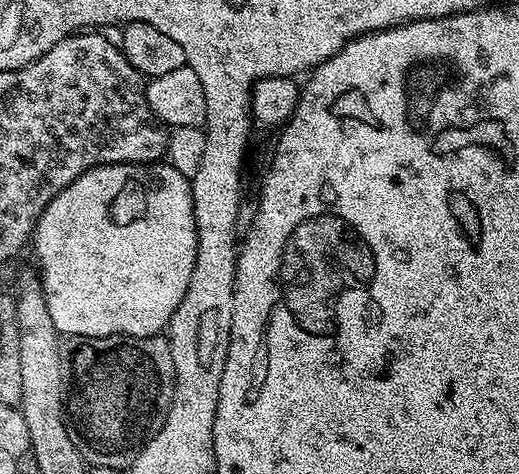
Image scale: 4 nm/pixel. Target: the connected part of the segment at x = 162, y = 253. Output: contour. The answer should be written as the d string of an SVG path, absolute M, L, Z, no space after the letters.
M167 163L99 165L74 179L74 183L70 183L70 187L60 192L46 207L34 230L34 245L35 241L36 257L40 260L38 276L44 286L46 307L50 307L50 319L54 319L54 327L59 333L68 337L154 337L163 334L172 321L174 311L178 311L178 303L182 303L182 295L186 295L186 287L190 287L190 275L194 271L198 251L192 182Z

